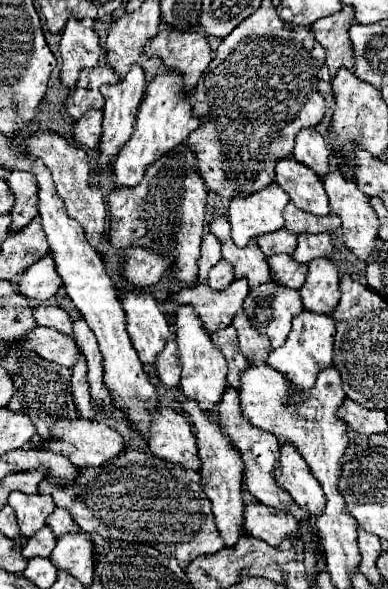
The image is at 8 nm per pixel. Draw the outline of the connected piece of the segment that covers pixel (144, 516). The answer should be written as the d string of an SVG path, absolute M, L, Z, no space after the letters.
M126 450L112 462L98 468L82 468L84 478L76 482L76 486L60 486L52 480L42 480L38 486L38 494L50 494L58 508L64 508L72 514L72 520L84 532L96 532L104 538L118 538L126 542L142 542L150 544L156 550L166 554L174 554L180 564L190 562L200 554L212 554L226 548L220 532L214 524L214 514L210 510L210 500L202 490L200 474L192 470L184 470L180 466L168 466L168 462L156 458L148 450Z

